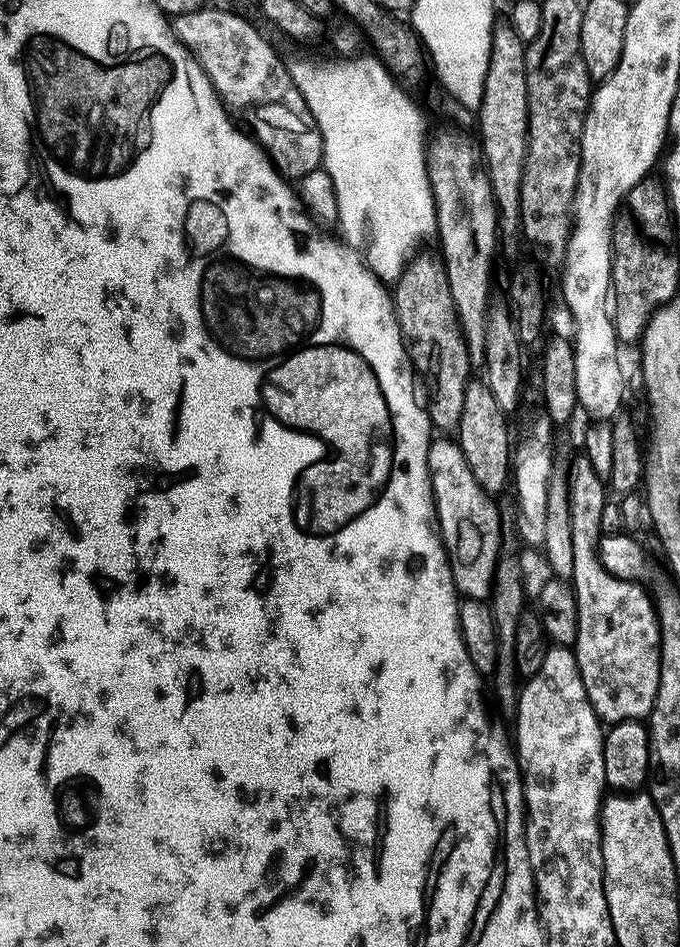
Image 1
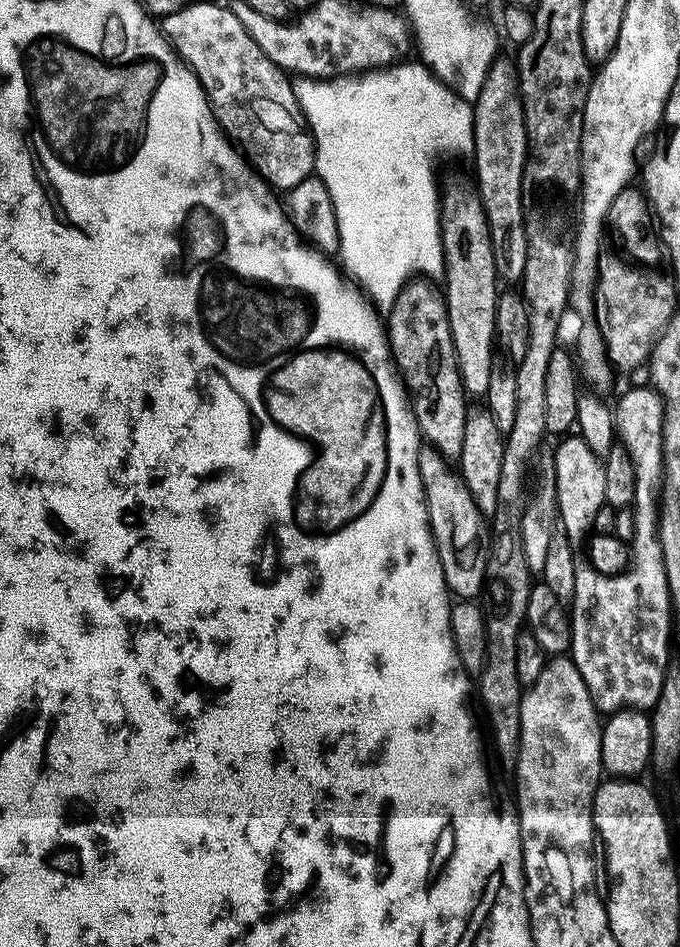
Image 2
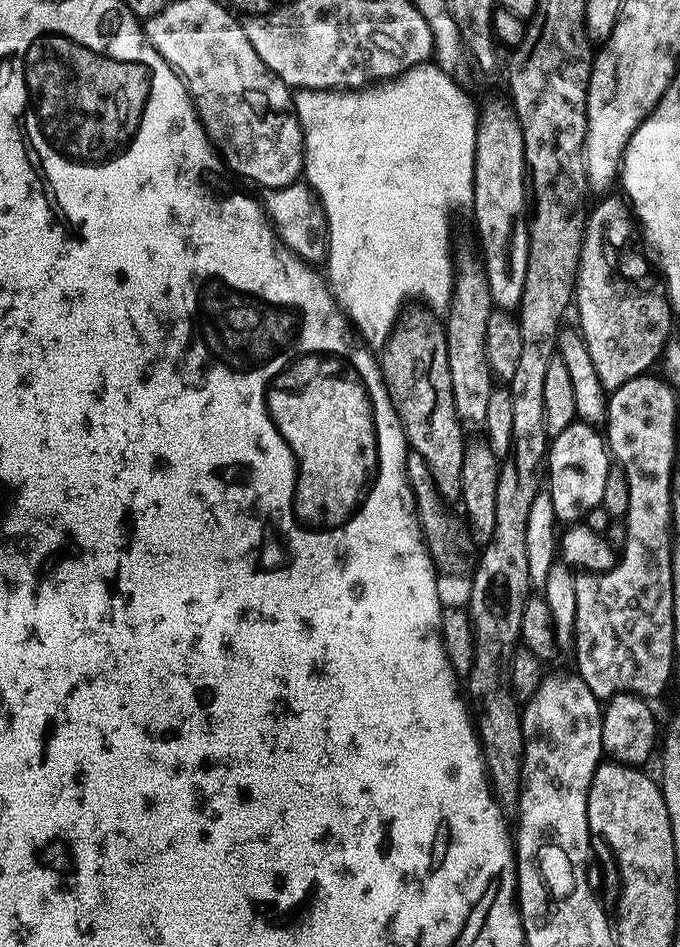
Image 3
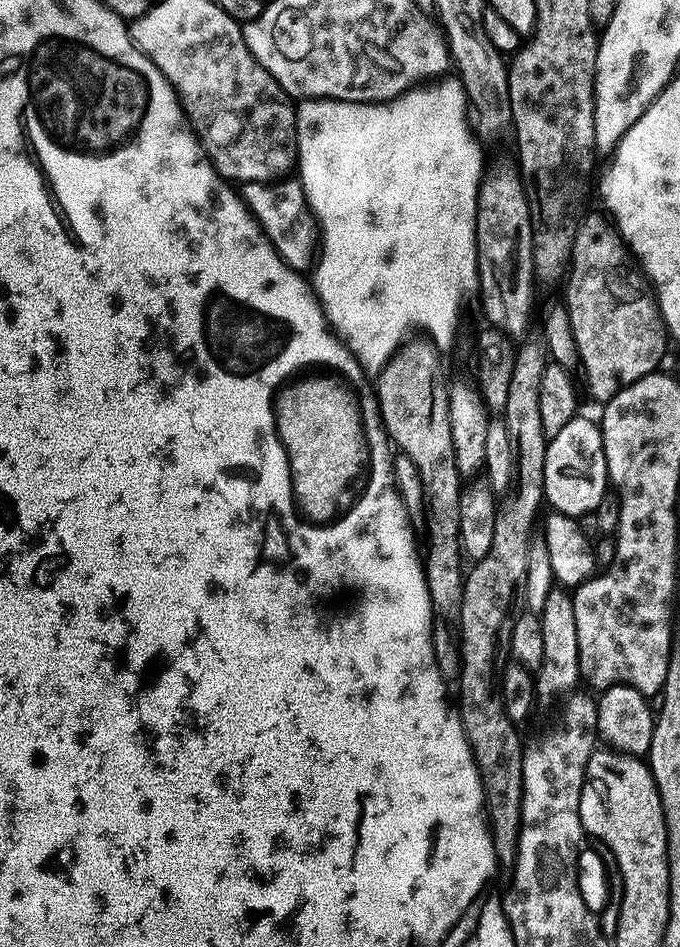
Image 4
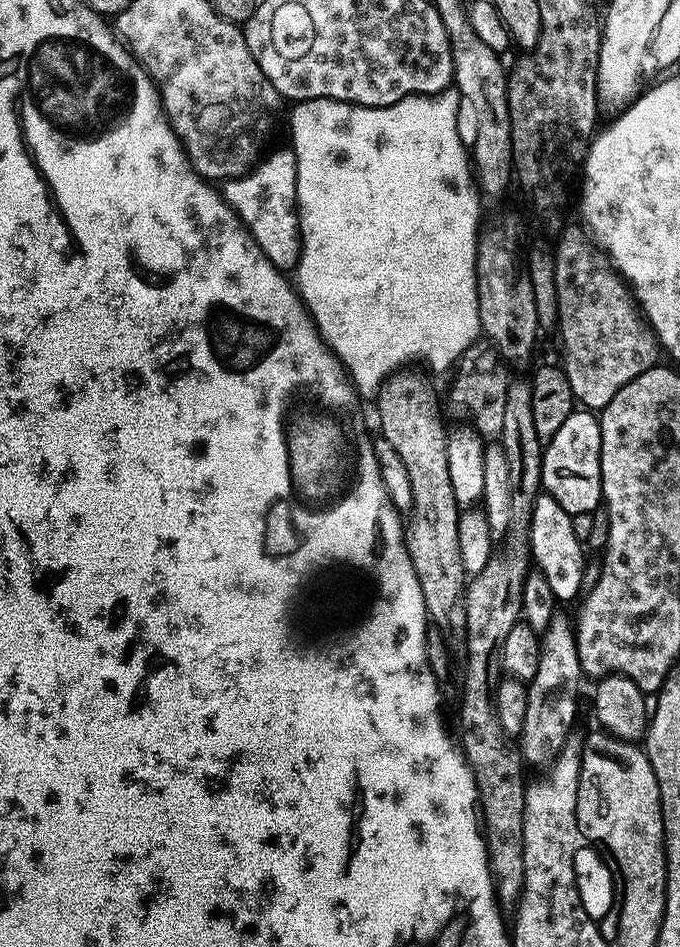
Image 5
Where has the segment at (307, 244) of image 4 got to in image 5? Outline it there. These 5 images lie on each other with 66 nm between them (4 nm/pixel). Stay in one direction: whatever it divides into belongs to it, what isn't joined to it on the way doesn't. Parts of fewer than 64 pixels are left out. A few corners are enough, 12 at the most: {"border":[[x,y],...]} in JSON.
{"border":[[296,162],[229,179],[222,195],[274,267],[302,247]]}

